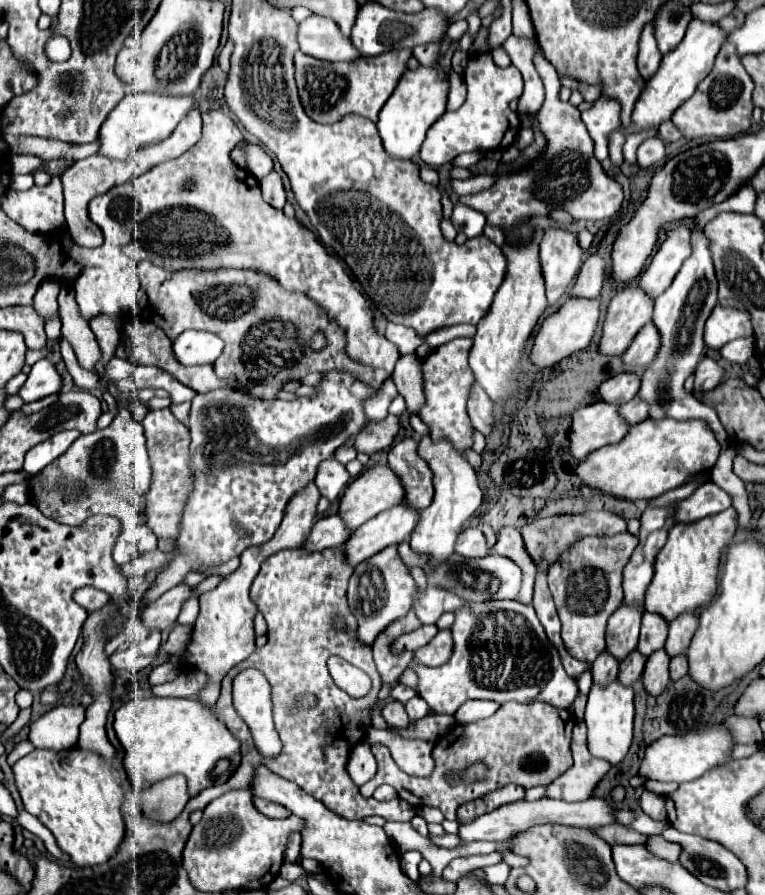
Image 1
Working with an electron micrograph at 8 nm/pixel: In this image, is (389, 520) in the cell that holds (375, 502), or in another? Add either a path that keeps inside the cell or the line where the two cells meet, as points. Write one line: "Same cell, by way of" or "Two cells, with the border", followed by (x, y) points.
Two cells, with the border (353, 530), (356, 530), (366, 521), (371, 521), (378, 513), (391, 509), (399, 502), (405, 502)

